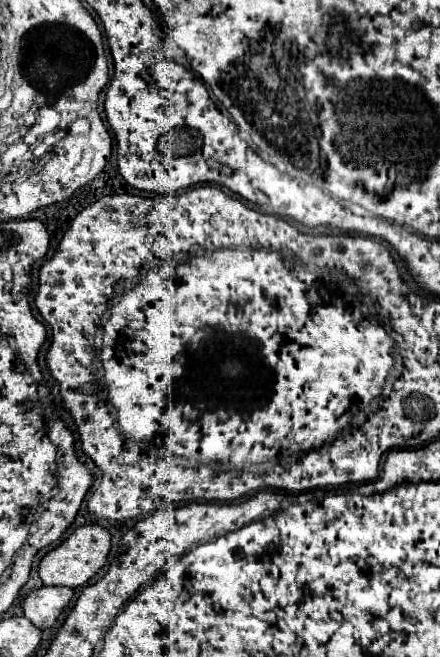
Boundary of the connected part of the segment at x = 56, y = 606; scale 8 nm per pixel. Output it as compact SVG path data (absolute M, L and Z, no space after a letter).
M40 587L24 599L24 615L40 629L52 627L68 607L74 591L70 587Z

